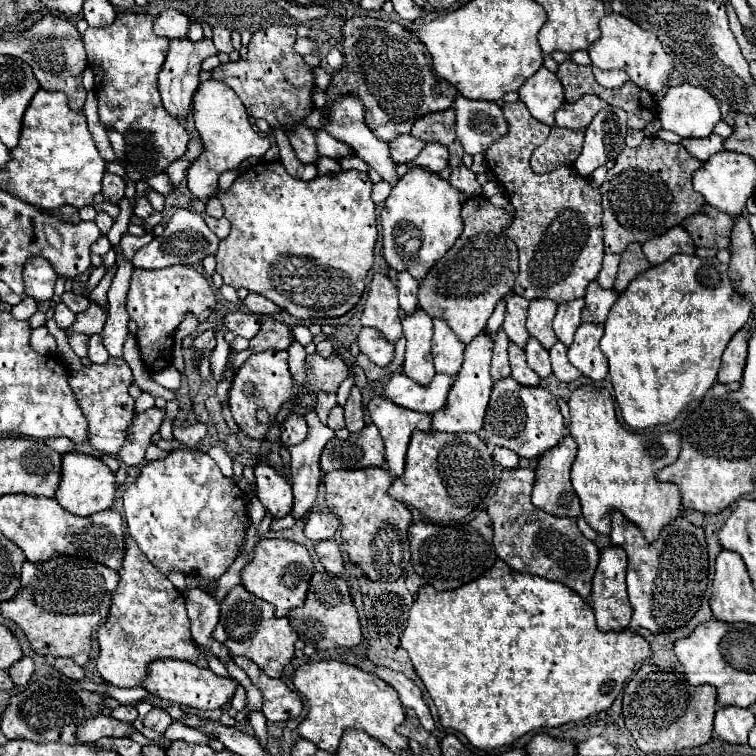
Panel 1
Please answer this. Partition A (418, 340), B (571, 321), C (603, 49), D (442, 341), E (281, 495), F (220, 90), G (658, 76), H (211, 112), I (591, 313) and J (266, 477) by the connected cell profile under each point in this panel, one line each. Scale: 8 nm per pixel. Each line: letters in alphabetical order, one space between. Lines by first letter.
A
B
C G
D
E J
F H
I

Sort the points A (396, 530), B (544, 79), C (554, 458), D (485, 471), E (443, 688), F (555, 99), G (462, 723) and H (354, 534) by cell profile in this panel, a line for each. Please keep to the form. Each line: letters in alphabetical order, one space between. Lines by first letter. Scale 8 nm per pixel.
A H
B F
C
D
E G

